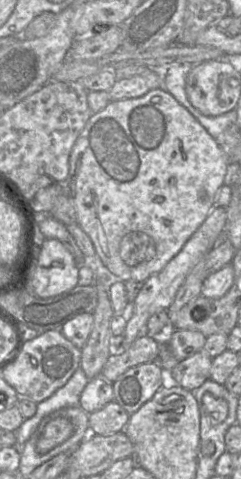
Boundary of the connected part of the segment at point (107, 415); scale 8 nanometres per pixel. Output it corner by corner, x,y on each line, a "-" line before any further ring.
114,400
88,416
89,432
94,435
124,431
130,418
130,414

